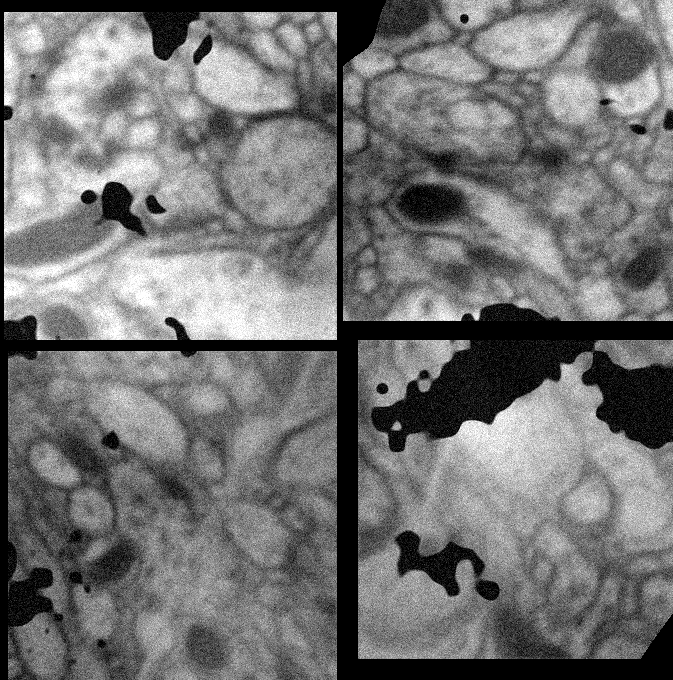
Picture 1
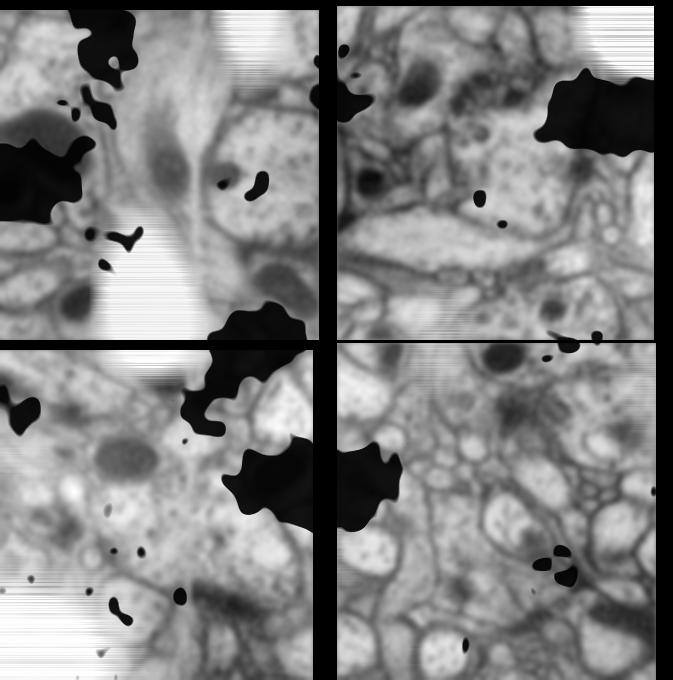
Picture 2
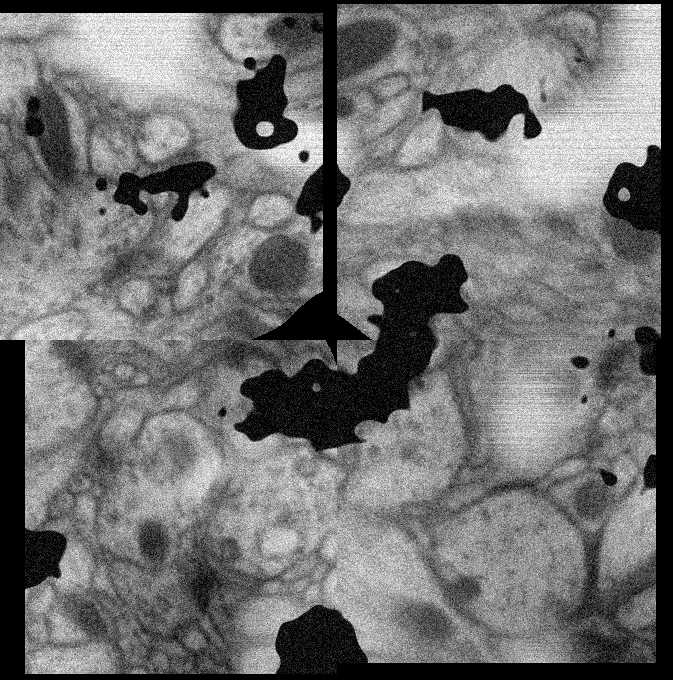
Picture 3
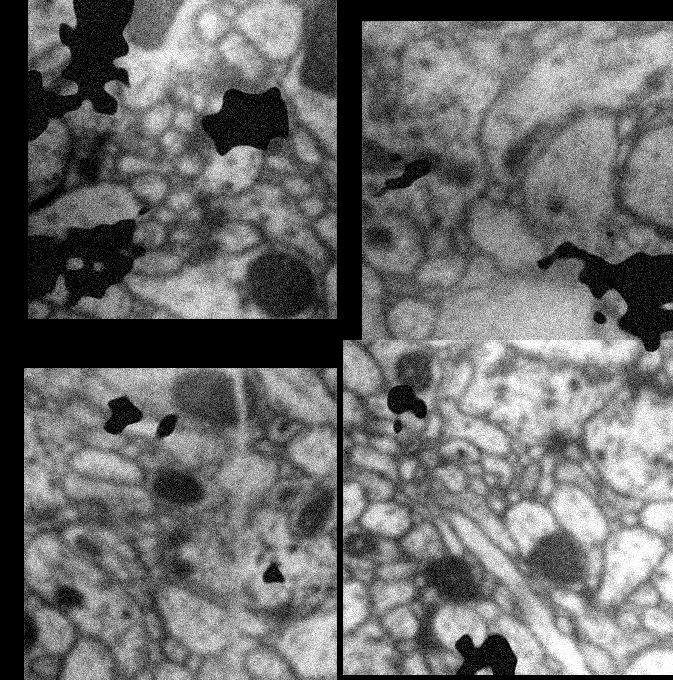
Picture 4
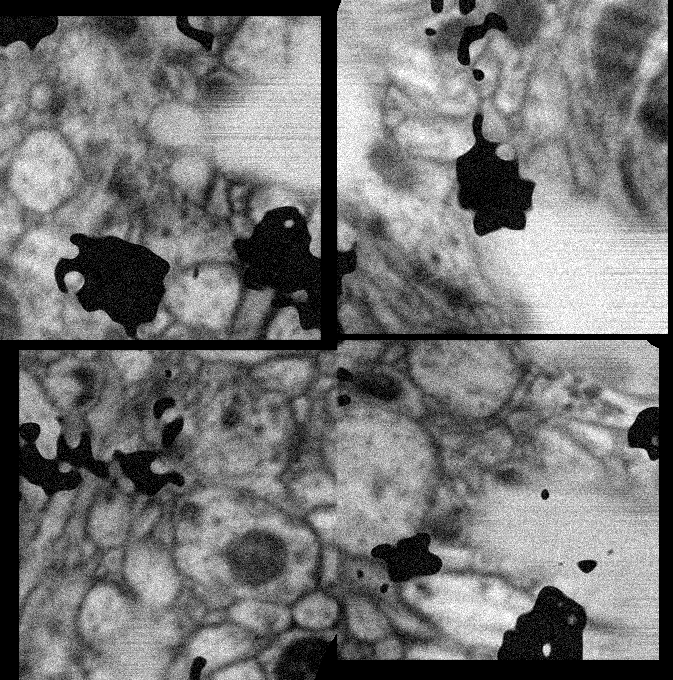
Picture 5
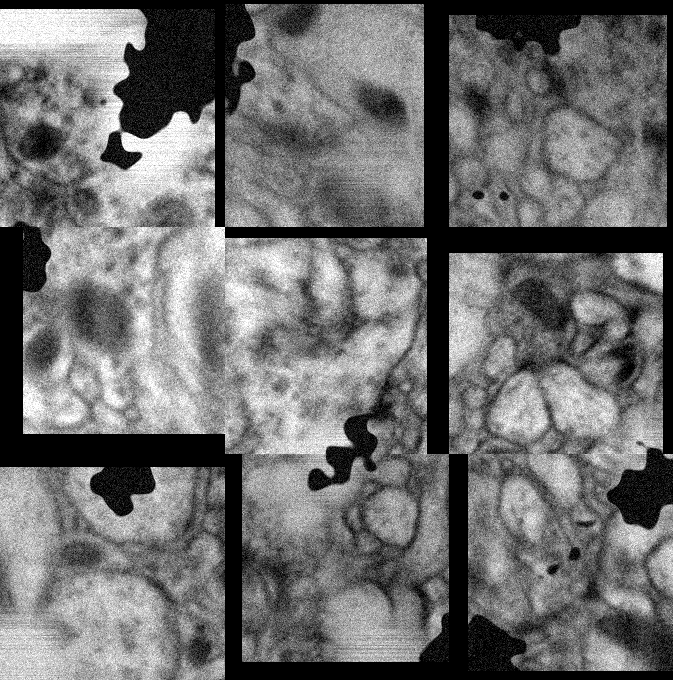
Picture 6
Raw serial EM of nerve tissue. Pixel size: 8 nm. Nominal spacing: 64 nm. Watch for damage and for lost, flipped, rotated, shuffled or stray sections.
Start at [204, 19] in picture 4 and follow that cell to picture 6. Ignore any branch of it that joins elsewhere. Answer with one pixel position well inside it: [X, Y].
[281, 264]

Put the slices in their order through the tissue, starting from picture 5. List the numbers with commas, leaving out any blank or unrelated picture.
5, 6, 2, 3, 1, 4

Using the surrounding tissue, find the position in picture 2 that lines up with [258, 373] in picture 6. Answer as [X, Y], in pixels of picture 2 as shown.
[459, 123]

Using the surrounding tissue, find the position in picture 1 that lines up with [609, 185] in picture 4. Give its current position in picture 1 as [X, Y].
[393, 527]

